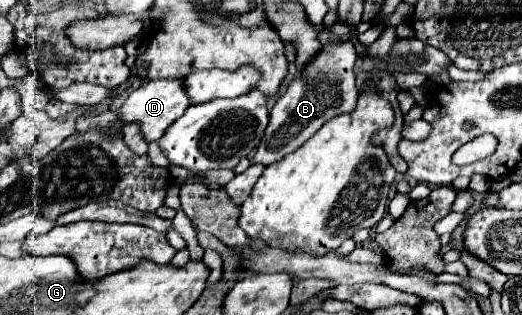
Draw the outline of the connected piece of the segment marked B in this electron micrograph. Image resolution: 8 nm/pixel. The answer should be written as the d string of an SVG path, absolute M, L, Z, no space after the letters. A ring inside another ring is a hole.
M350 41L324 45L320 55L316 55L306 65L304 71L296 73L296 79L292 81L288 91L276 101L270 113L270 123L266 127L266 133L260 141L260 147L252 163L272 165L284 159L286 155L294 153L300 145L304 145L328 119L354 111L358 99L356 75L354 75L356 59L358 53Z

